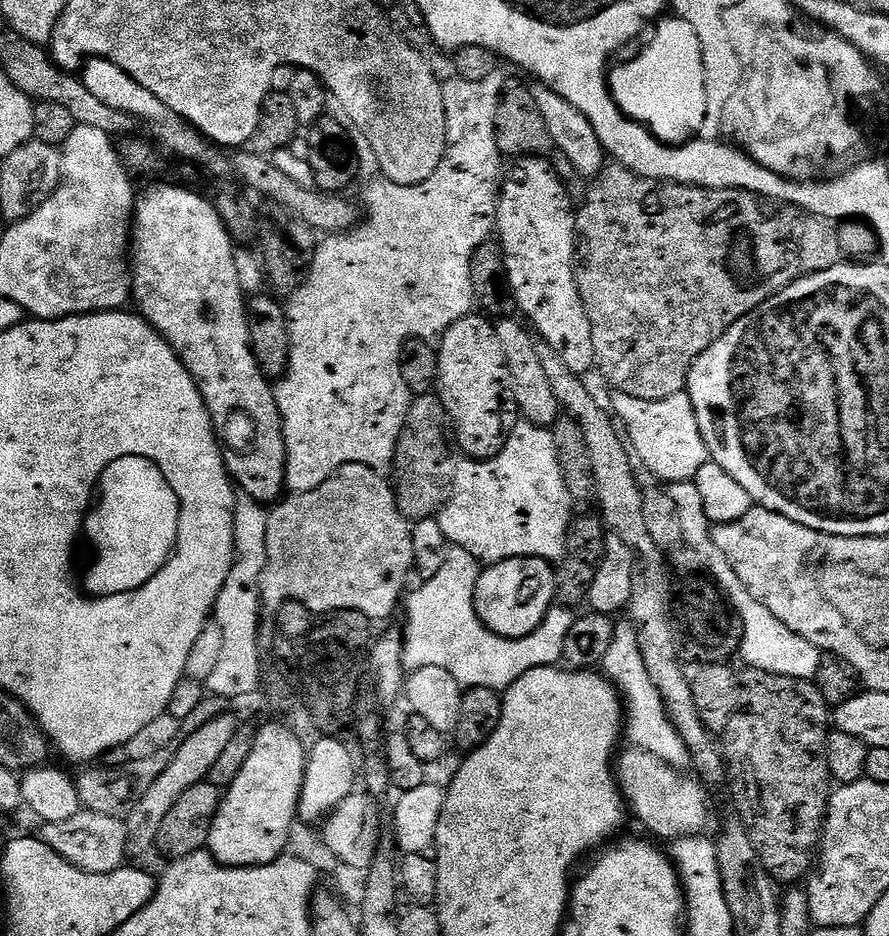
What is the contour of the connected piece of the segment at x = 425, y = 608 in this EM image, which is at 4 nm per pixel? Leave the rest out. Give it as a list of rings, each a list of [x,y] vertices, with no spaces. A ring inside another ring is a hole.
[[[449,547],[442,570],[438,570],[438,574],[434,574],[434,578],[423,581],[419,585],[421,588],[412,597],[410,597],[411,595],[407,597],[408,625],[403,625],[402,628],[405,669],[415,670],[426,666],[442,666],[442,670],[449,671],[454,680],[466,690],[480,688],[504,692],[522,674],[528,673],[532,669],[553,667],[563,659],[563,643],[566,642],[570,626],[575,620],[573,611],[553,606],[548,609],[546,618],[528,636],[523,636],[521,639],[506,639],[504,636],[498,636],[485,627],[476,612],[474,594],[481,571],[482,565],[474,558],[474,554],[466,554],[464,548]]]

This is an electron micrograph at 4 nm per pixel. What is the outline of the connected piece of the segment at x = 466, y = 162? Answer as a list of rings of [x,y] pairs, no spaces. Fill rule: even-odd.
[[[498,70],[494,74],[490,74],[490,78],[482,78],[478,82],[470,82],[459,78],[452,78],[452,81],[443,85],[444,93],[442,94],[442,106],[446,106],[446,154],[442,158],[442,162],[438,162],[438,170],[434,170],[434,174],[430,174],[430,178],[426,178],[426,182],[418,182],[414,186],[398,186],[394,182],[383,178],[375,178],[364,188],[364,210],[362,206],[362,219],[348,231],[334,232],[325,235],[323,239],[316,245],[316,253],[312,259],[311,266],[308,267],[308,273],[304,276],[304,280],[296,287],[295,292],[286,300],[286,311],[289,330],[289,360],[284,375],[275,381],[274,391],[276,394],[276,405],[278,406],[278,414],[282,422],[282,430],[284,431],[284,441],[286,442],[286,474],[284,482],[289,493],[295,494],[298,492],[309,492],[318,486],[322,486],[322,482],[326,482],[326,478],[333,476],[338,469],[347,464],[361,464],[362,466],[370,466],[375,472],[383,473],[385,470],[391,469],[392,460],[395,458],[396,447],[398,446],[399,436],[403,432],[403,424],[406,422],[407,412],[411,408],[413,402],[412,391],[402,382],[402,370],[400,369],[400,352],[404,348],[404,344],[408,340],[427,340],[429,342],[439,341],[440,337],[451,324],[458,322],[463,316],[469,315],[473,311],[474,301],[472,298],[472,287],[470,286],[470,258],[474,254],[474,250],[478,250],[478,246],[489,243],[490,237],[493,235],[496,226],[496,206],[498,203],[498,185],[502,180],[502,157],[498,150],[498,142],[496,141],[496,131],[494,130],[494,114],[498,110],[498,98],[500,91],[504,89],[506,76],[503,71]]]

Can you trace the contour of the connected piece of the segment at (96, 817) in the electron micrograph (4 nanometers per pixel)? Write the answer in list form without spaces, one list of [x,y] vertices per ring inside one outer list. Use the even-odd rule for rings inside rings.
[[[81,810],[74,814],[74,818],[66,818],[66,822],[44,824],[41,829],[38,832],[39,839],[45,840],[63,860],[70,862],[75,868],[94,874],[106,874],[125,867],[128,830],[123,819]]]

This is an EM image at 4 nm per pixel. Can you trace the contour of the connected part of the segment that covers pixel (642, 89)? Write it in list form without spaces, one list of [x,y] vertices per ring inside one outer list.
[[[674,14],[657,19],[651,32],[652,37],[649,38],[648,45],[633,60],[618,65],[613,76],[611,73],[612,98],[629,120],[647,128],[661,145],[686,144],[697,134],[703,133],[706,122],[706,74],[704,73],[700,39],[698,34],[694,34],[694,26],[690,26],[690,22],[686,22]]]

